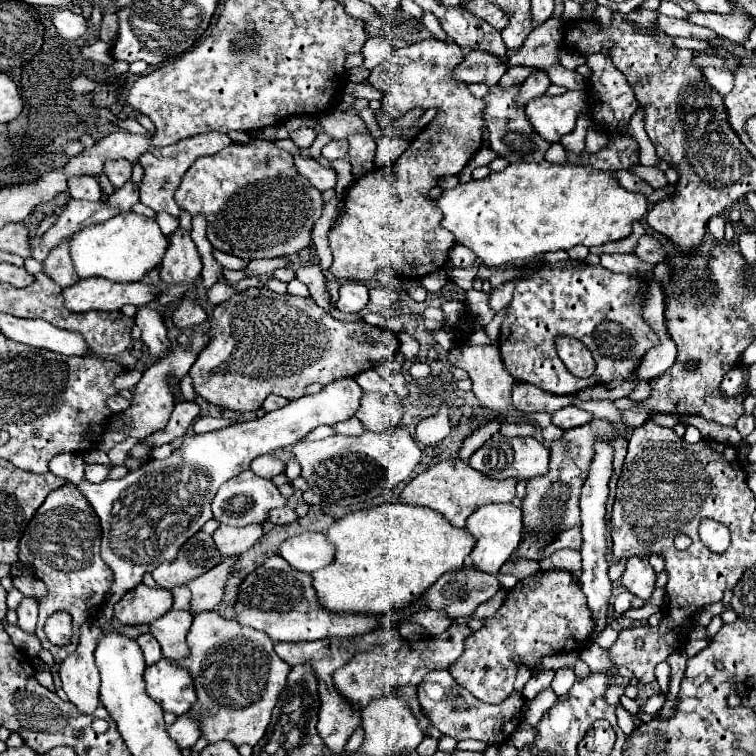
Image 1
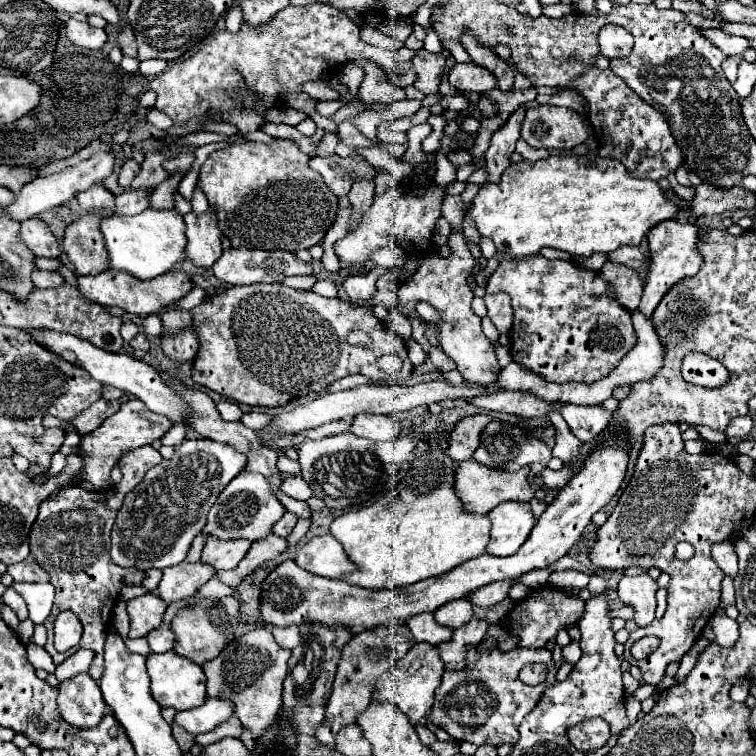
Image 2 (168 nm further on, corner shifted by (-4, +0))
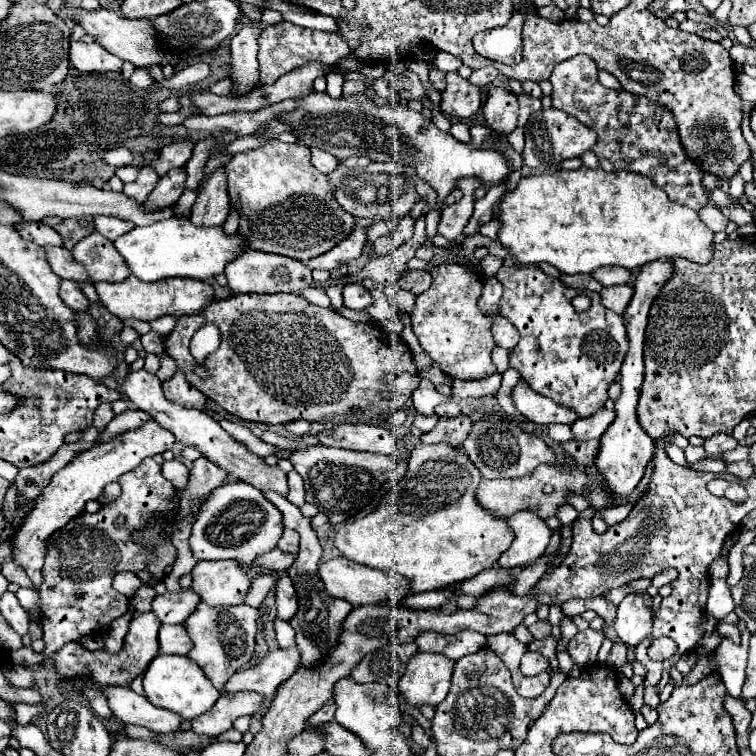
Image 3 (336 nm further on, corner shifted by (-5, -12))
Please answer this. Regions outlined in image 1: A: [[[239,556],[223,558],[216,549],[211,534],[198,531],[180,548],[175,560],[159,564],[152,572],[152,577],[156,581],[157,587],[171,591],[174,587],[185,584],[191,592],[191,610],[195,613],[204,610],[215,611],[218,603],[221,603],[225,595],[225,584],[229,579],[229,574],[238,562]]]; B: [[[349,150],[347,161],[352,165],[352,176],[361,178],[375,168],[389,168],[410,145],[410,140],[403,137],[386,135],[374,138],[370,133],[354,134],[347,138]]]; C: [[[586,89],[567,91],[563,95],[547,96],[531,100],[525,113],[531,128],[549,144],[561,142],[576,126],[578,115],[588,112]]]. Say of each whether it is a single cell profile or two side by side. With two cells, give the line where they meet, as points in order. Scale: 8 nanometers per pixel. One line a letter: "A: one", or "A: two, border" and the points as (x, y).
A: two, border (223, 558), (205, 572), (187, 585)
B: two, border (375, 138), (373, 141), (376, 146), (373, 154), (375, 167)
C: one

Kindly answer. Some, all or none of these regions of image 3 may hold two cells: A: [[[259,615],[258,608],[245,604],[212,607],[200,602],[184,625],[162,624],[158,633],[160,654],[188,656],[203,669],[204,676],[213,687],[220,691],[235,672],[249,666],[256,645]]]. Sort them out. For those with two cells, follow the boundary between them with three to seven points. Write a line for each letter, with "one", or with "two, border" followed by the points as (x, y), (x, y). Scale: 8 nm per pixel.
A: two, border (184, 625), (192, 643), (190, 650), (185, 654)

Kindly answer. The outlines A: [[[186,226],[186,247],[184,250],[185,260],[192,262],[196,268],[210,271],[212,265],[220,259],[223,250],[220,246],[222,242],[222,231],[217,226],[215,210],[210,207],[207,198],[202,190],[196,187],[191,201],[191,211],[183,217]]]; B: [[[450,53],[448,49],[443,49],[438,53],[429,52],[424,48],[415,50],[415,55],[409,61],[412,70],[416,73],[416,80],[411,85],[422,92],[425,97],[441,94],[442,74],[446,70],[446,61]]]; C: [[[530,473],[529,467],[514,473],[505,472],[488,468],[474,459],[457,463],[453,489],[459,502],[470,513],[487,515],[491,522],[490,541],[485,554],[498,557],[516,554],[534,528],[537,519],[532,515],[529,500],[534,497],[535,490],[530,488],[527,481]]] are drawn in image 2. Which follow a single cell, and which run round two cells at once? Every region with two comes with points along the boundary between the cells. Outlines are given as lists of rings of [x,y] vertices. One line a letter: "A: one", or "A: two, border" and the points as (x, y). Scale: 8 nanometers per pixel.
A: two, border (211, 207), (199, 215), (191, 210)
B: one
C: two, border (528, 502), (523, 500), (501, 501), (486, 514)

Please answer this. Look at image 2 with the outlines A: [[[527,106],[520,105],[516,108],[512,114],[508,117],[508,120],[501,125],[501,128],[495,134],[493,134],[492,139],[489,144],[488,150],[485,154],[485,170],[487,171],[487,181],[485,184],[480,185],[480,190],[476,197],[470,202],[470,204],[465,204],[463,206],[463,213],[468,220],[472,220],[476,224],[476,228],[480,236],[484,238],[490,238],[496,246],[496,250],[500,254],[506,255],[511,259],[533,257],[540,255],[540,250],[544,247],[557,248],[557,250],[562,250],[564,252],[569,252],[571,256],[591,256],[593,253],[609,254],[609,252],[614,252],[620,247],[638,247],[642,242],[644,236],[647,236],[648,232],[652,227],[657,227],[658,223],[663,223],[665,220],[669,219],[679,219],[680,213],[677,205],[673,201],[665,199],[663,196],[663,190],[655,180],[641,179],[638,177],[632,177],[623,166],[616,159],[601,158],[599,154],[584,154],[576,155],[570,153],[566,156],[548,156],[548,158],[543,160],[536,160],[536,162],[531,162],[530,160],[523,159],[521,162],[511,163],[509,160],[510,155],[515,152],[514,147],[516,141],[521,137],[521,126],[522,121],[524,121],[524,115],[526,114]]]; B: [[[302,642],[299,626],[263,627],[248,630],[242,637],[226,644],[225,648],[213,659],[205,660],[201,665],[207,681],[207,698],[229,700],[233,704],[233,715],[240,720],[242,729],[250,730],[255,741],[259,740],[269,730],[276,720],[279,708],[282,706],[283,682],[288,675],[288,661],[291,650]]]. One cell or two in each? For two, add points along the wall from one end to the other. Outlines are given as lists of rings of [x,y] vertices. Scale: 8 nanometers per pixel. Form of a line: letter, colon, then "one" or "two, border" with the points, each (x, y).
A: two, border (510, 162), (499, 176), (497, 182), (487, 181)
B: two, border (270, 628), (270, 633), (275, 641), (290, 651)

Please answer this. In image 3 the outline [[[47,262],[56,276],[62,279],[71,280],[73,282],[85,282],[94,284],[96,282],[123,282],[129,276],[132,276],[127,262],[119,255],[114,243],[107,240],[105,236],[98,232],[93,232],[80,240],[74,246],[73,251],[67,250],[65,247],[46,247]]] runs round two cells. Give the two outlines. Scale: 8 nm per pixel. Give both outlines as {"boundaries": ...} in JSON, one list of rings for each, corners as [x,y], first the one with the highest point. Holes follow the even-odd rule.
{"boundaries":[[[[93,232],[80,240],[72,253],[74,259],[83,264],[94,283],[123,282],[132,276],[127,262],[119,255],[114,243],[98,232]]],[[[46,247],[47,262],[56,276],[73,282],[94,284],[83,264],[74,259],[72,251],[65,247]]]]}

